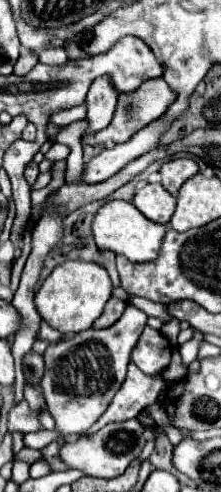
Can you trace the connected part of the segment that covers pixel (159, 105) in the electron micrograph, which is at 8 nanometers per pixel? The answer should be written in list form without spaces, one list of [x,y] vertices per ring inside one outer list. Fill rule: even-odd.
[[[149,79],[147,83],[143,83],[143,87],[139,87],[139,91],[135,95],[119,95],[117,111],[115,111],[115,117],[109,123],[109,127],[103,129],[103,131],[99,131],[99,135],[85,135],[83,143],[89,143],[89,145],[99,145],[99,143],[107,143],[107,141],[123,143],[123,141],[131,139],[137,131],[141,131],[143,127],[147,127],[149,123],[157,121],[167,111],[167,107],[175,101],[175,97],[177,95],[165,83],[165,79]]]

